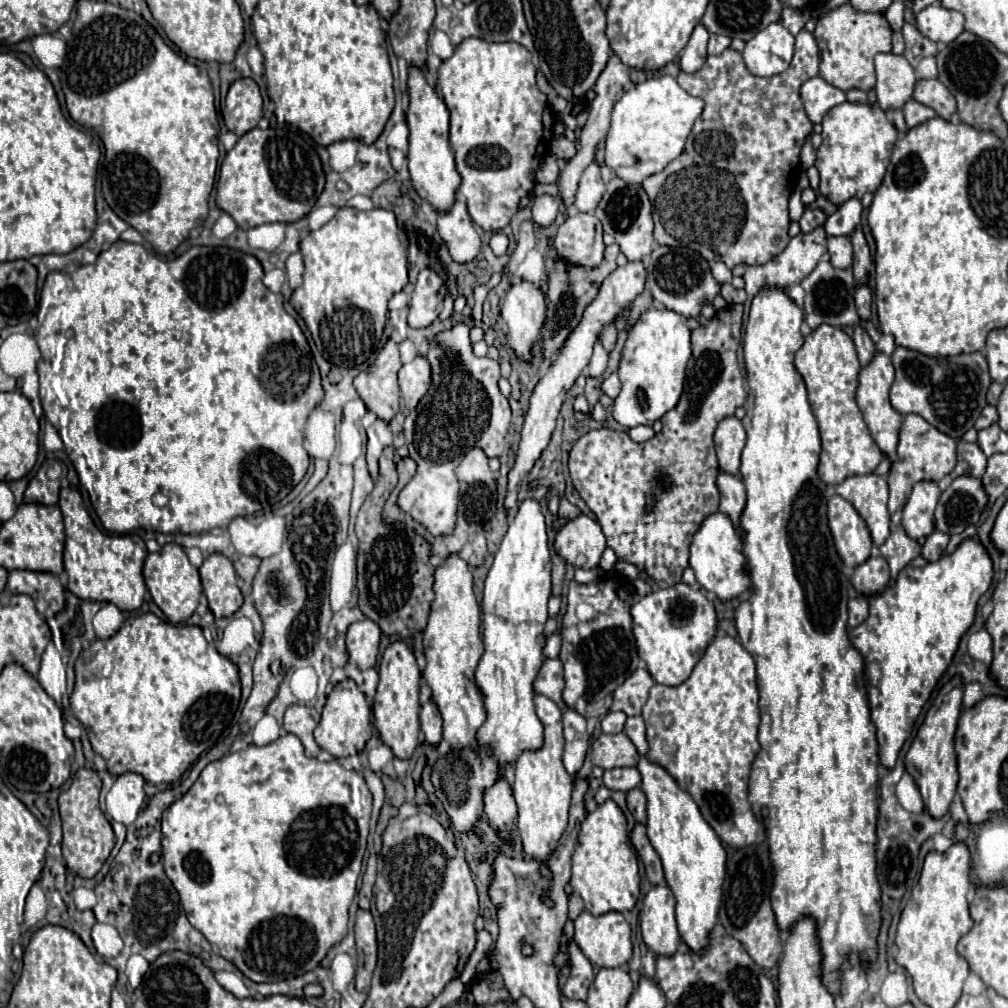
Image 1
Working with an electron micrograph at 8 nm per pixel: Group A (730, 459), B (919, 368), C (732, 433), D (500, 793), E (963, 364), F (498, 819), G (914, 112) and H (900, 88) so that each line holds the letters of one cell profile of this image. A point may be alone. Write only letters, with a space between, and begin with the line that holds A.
A C
B E
D F
G
H

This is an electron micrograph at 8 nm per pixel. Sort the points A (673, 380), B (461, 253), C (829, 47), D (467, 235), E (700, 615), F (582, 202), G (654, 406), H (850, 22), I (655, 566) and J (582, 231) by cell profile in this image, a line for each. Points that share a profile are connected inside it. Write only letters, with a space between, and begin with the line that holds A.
A G
B D
C H
E
F
I
J

